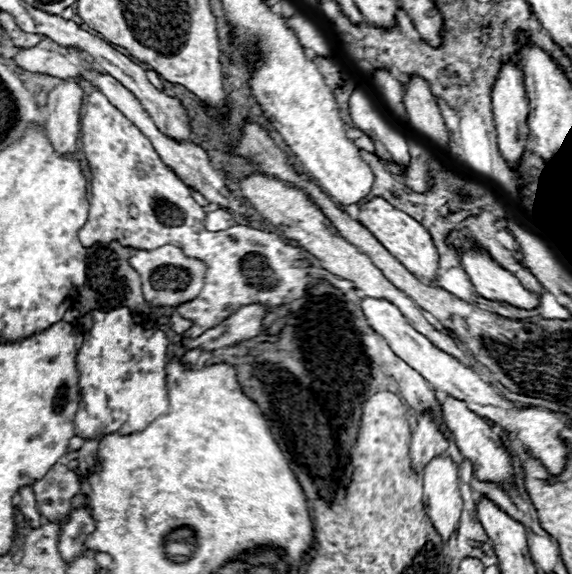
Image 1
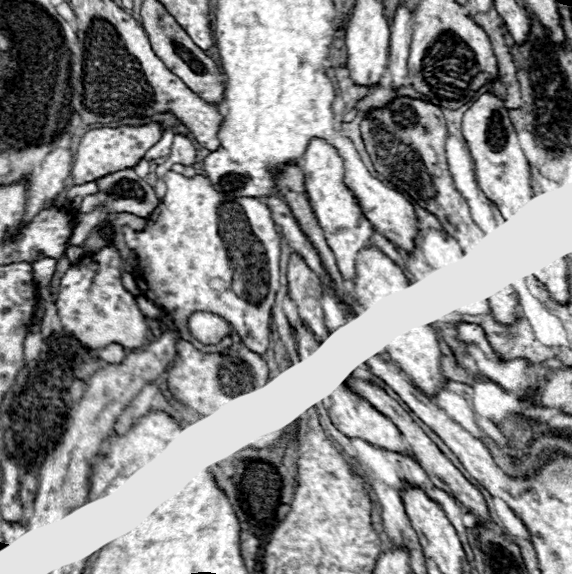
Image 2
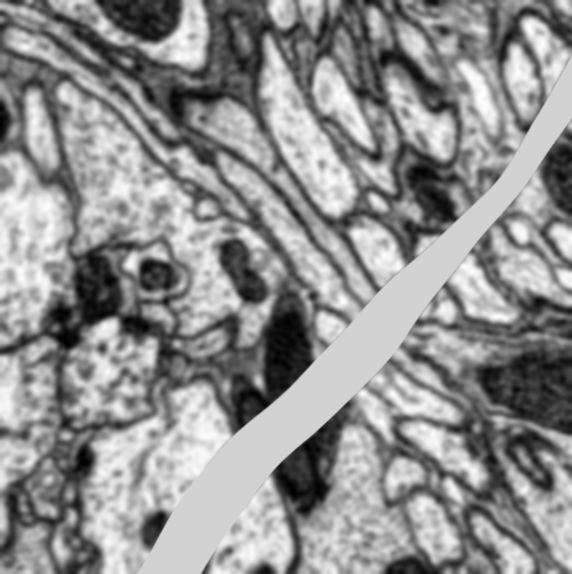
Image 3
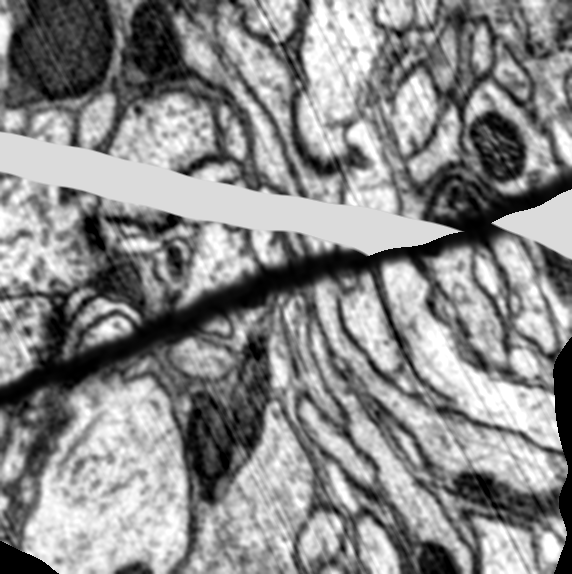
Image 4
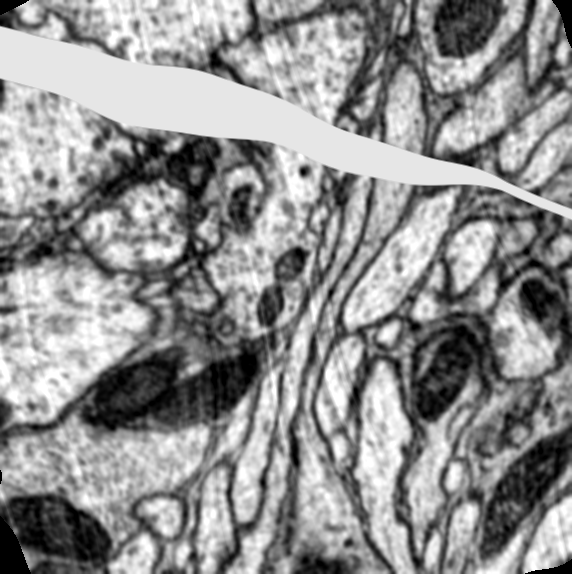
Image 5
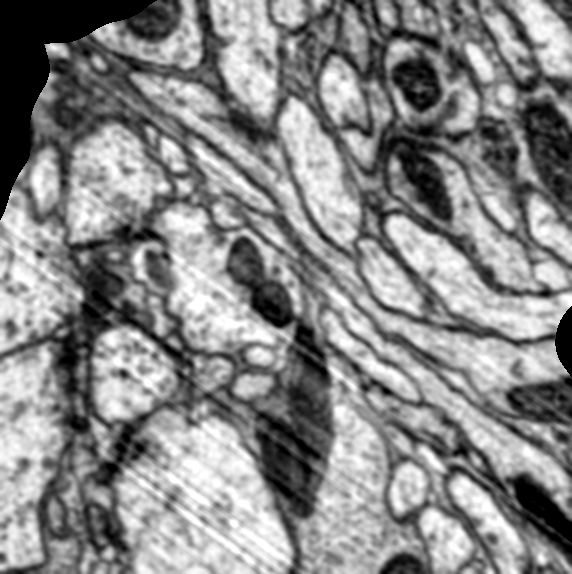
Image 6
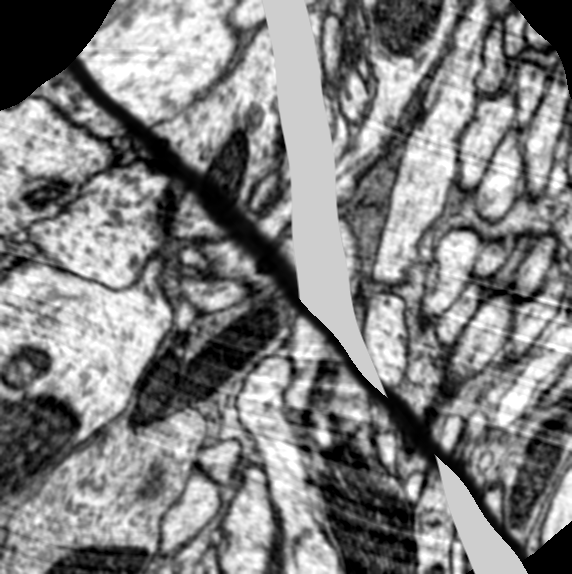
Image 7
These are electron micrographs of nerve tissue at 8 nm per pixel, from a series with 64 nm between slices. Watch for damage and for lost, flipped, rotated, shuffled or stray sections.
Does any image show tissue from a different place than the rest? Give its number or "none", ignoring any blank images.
none

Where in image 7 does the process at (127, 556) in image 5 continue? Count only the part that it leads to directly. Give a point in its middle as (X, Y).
(186, 517)

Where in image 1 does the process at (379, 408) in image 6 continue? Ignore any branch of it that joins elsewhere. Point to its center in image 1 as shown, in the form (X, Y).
(472, 435)

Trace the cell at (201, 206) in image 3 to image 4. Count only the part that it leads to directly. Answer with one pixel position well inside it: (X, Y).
(268, 247)

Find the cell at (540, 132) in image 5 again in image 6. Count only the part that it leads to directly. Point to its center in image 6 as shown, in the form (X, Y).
(289, 8)

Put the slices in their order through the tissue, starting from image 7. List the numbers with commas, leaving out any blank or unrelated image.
7, 1, 3, 5, 6, 4, 2

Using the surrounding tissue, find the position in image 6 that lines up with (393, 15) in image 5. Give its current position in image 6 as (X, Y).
(103, 74)

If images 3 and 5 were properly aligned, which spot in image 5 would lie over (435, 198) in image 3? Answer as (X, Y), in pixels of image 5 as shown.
(435, 392)

